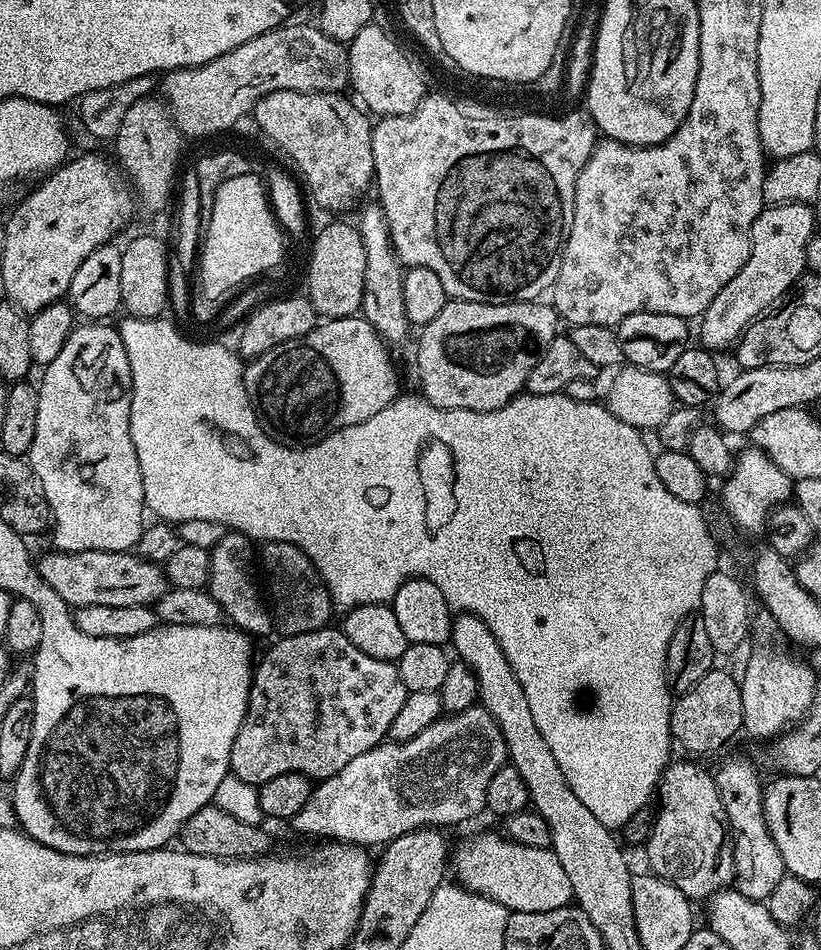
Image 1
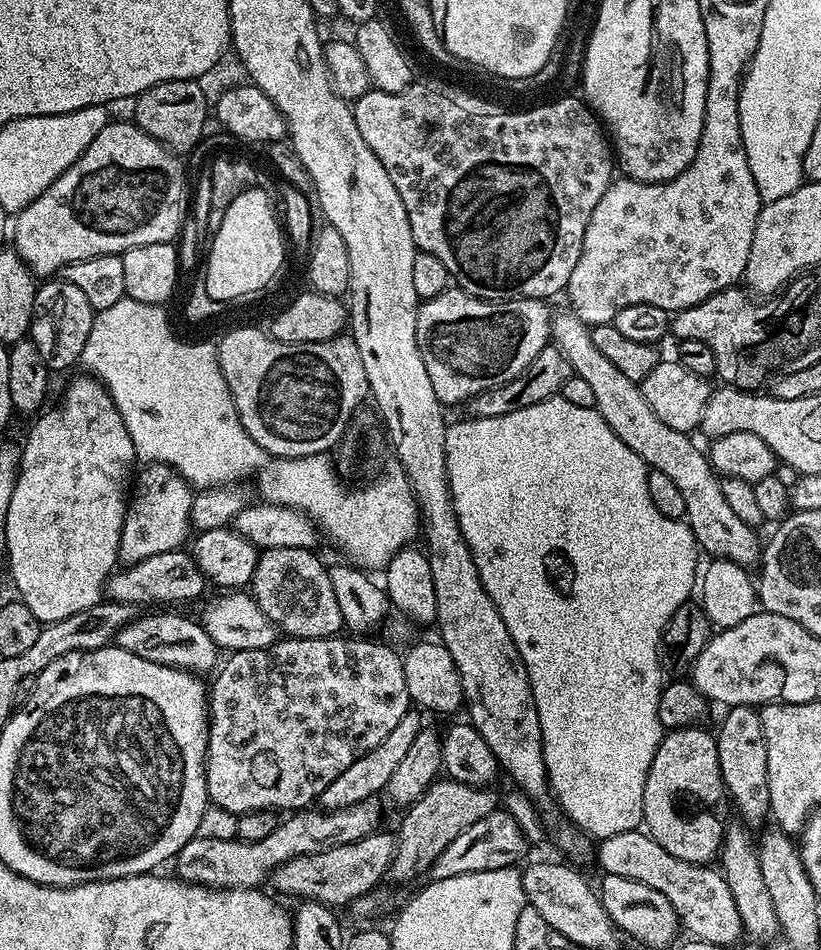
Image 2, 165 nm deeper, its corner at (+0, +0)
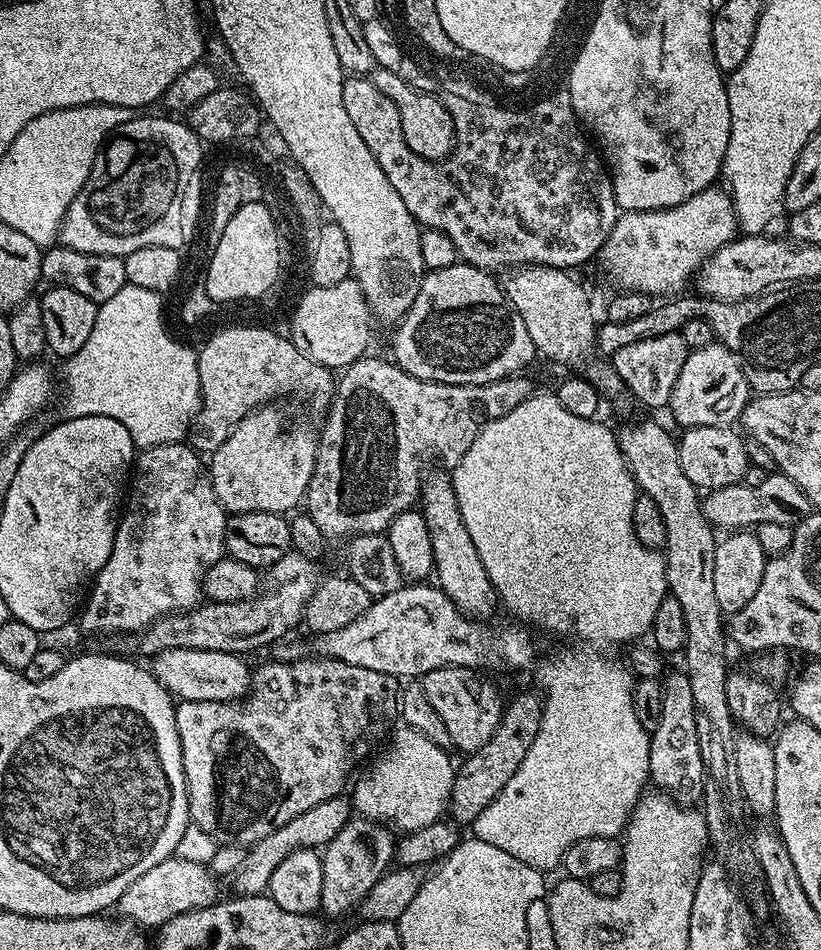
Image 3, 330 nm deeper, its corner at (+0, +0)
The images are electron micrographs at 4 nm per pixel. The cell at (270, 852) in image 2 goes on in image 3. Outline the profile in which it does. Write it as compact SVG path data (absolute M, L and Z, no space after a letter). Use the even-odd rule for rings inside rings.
M173 855L158 862L158 866L153 866L151 870L146 870L142 878L134 878L134 882L130 882L130 886L126 886L126 890L120 895L118 909L120 908L124 915L121 917L125 921L146 930L156 930L176 915L215 904L218 900L216 883L217 877L213 875L209 865L186 862Z

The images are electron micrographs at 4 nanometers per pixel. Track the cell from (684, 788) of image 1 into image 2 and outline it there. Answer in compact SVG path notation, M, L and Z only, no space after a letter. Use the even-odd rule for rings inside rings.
M704 726L665 731L654 762L650 762L650 774L646 774L642 824L652 840L666 854L682 858L682 862L707 865L715 861L720 855L726 827L716 807L725 796L715 735Z

